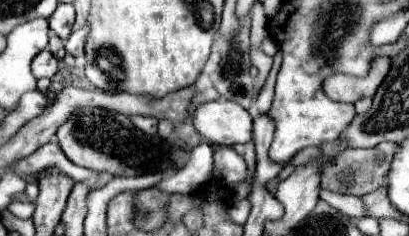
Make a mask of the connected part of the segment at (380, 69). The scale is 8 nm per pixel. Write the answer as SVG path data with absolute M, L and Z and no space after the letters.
M373 57L369 73L365 77L353 77L347 73L333 73L323 81L323 91L333 101L355 103L361 97L373 97L375 89L381 85L389 71L389 57Z

